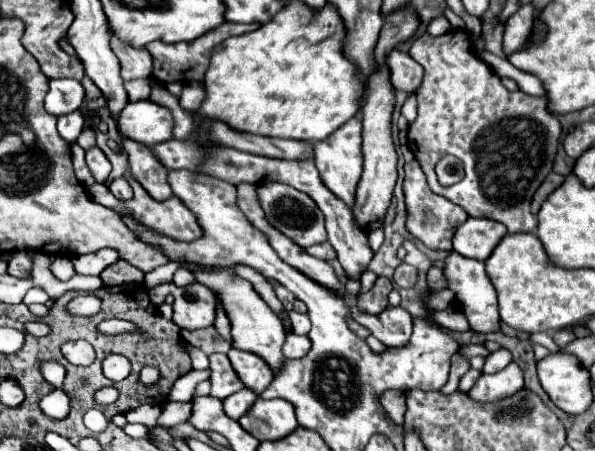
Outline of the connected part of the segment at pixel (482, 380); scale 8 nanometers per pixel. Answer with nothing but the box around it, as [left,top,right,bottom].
[467,362,523,404]

